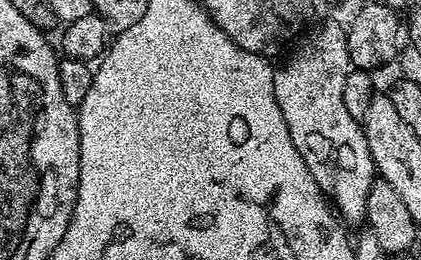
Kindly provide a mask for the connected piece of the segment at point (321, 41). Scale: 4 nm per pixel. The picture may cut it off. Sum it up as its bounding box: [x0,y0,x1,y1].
[274,20,378,226]

